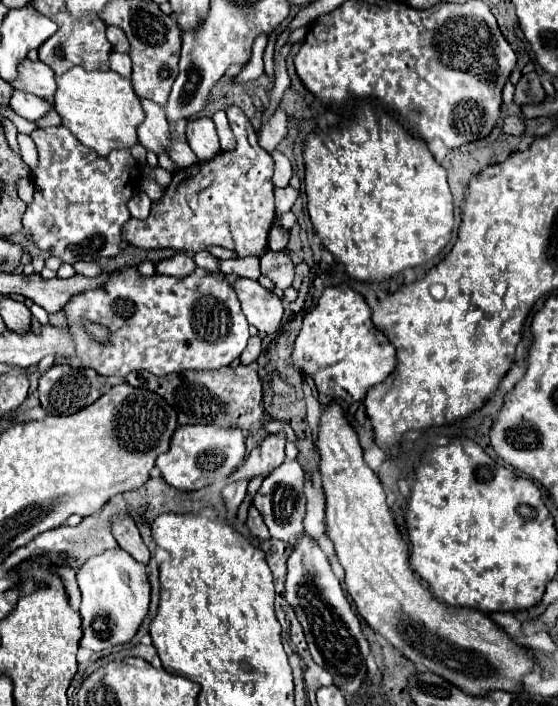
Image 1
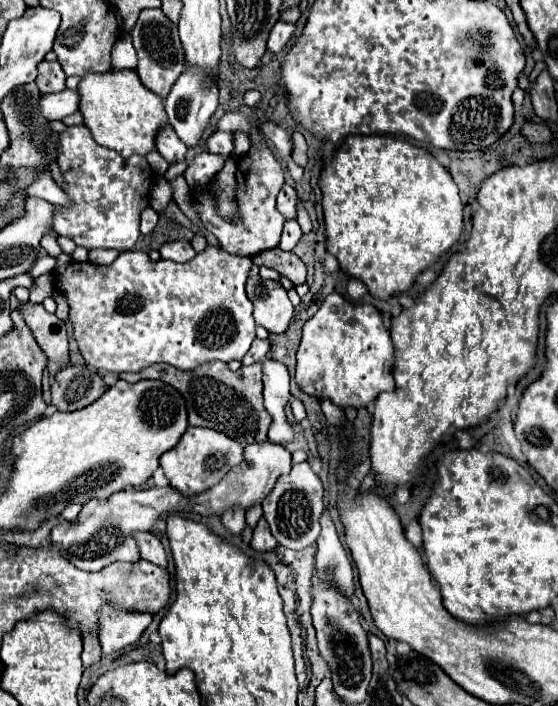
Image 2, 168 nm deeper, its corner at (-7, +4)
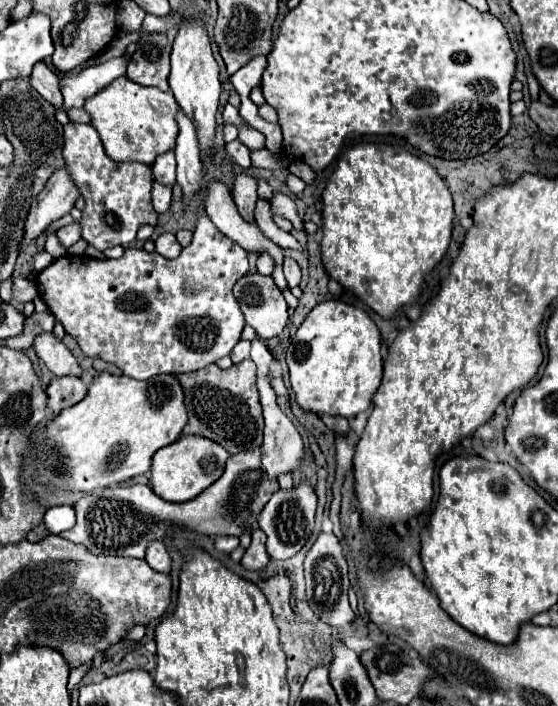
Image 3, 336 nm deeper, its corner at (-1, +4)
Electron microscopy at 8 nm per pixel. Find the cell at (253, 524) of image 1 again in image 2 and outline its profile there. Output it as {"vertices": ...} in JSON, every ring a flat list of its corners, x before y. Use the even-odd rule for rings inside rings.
{"vertices":[[262,517,254,529,254,535,252,535,252,547,256,551,272,551,274,547,278,545,278,541,274,539,274,535,270,533,270,527,266,523,266,519]]}

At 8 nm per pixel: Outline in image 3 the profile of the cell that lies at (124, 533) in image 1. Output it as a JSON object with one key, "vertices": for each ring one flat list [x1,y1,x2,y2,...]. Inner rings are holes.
{"vertices":[[160,541,150,543,150,549,146,551,146,561,148,561,148,565,150,565,154,571,170,573,170,563,172,563,172,559,170,559,164,543,160,543]]}

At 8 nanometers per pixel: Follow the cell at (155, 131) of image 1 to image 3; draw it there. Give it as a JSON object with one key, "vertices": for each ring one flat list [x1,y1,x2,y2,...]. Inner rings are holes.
{"vertices":[[164,153,160,155,154,165,152,165,152,173,154,173,154,181,166,187,172,187,176,183,176,159,174,153]]}

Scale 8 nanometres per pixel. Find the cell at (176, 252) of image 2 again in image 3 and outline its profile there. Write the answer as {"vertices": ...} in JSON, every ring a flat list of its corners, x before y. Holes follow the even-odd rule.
{"vertices":[[164,233,164,235,160,235,154,243,156,243,156,251,158,251,160,255,168,257,168,259,178,257,178,255,180,255,180,251,182,251,180,243,176,241,176,237,174,237,172,233]]}

